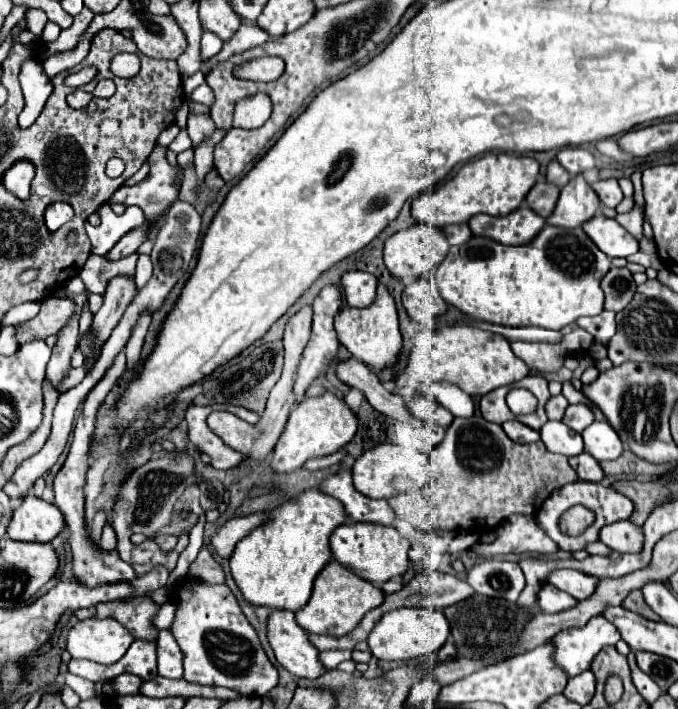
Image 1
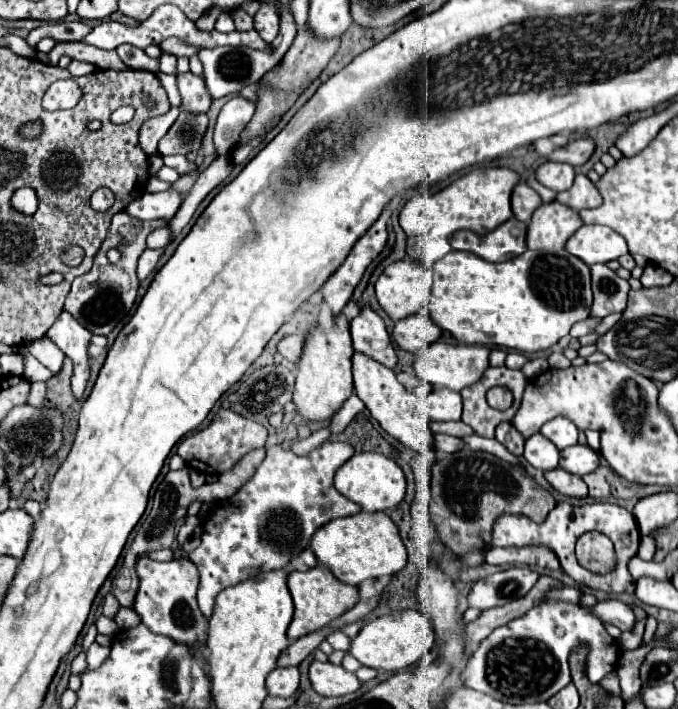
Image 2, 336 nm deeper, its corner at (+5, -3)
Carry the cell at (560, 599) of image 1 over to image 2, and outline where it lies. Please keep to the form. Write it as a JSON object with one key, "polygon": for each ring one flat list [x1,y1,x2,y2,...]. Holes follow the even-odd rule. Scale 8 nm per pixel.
{"polygon":[[606,599,606,601,600,601,596,603,594,607,586,607,596,619,600,619,602,623,610,623,610,625,616,625,620,631,628,631,632,629,636,617,632,613,632,609,618,601,618,599]]}

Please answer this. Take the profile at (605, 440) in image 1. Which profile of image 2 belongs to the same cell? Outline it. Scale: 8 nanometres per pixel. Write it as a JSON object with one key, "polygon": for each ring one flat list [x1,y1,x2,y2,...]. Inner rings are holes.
{"polygon":[[580,443,562,449,560,457,562,457,560,465,566,471,580,475,580,477,586,473,592,473,600,465,600,455,594,449,590,449,588,445,580,445]]}

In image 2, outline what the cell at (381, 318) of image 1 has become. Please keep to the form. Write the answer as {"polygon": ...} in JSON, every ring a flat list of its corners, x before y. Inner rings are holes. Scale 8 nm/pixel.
{"polygon":[[354,351,354,355,352,355,352,375,354,375,356,395,364,401,370,415,382,425,382,429,388,435,392,435,396,441,404,443,406,447,410,447,414,451,420,451,420,453,434,451,434,447,432,447,434,439,432,439,432,431,428,427,430,419,414,415,414,395,398,383,396,373,392,369,388,369,386,365,370,359,364,353]]}

